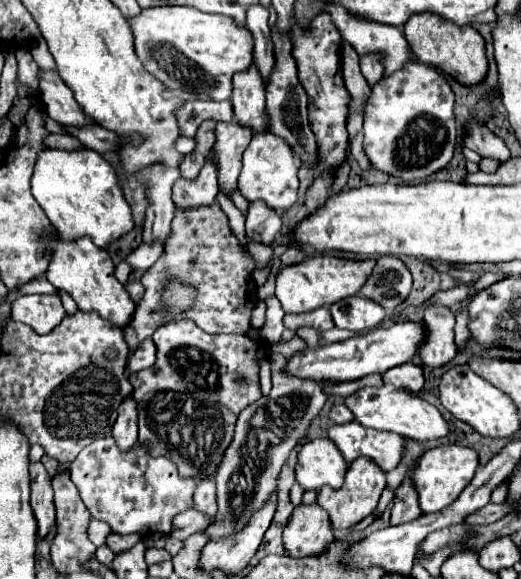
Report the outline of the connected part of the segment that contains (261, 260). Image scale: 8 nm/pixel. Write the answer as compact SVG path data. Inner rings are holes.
M247 241L249 243L249 251L251 251L251 257L255 259L257 263L257 269L265 269L273 257L273 249L267 247L267 245L261 245L261 243L253 243L253 241Z

